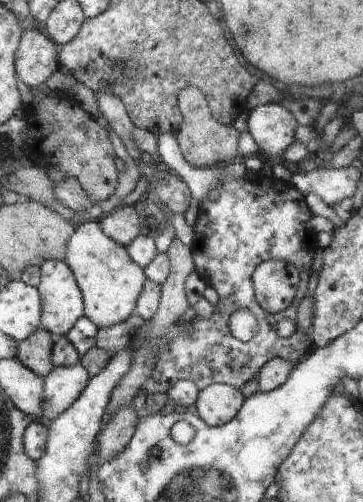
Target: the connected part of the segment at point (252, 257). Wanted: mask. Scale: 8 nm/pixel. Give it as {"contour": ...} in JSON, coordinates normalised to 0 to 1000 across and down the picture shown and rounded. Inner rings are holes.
{"contour":[[[716,351],[705,359],[672,353],[623,353],[601,373],[590,373],[573,392],[551,404],[545,436],[532,450],[534,478],[523,492],[534,536],[567,570],[587,574],[606,594],[587,629],[532,641],[518,655],[496,645],[474,647],[441,679],[424,739],[388,779],[399,787],[460,785],[479,765],[521,757],[545,775],[576,773],[587,765],[625,765],[661,775],[667,767],[702,757],[719,737],[755,713],[782,715],[807,727],[821,711],[860,685],[848,667],[771,673],[763,645],[780,635],[815,639],[818,618],[846,588],[854,528],[865,504],[882,496],[871,460],[854,444],[860,424],[826,378],[810,376],[799,361],[771,363]],[[744,516],[777,516],[810,524],[826,544],[824,578],[799,612],[760,625],[722,618],[702,596],[694,544],[700,536]],[[661,616],[683,616],[711,635],[711,663],[691,679],[658,679],[634,661],[634,631]]]}

